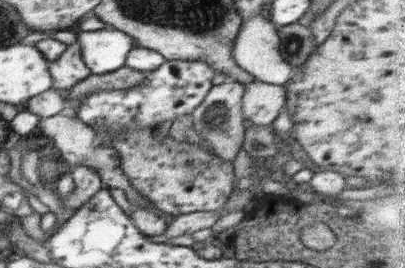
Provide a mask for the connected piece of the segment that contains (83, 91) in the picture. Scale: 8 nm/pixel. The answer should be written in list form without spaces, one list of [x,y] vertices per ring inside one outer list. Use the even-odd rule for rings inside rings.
[[[128,66],[111,71],[105,74],[90,74],[86,79],[73,85],[69,89],[70,105],[74,108],[77,114],[81,109],[81,101],[89,93],[98,89],[130,89],[138,85],[146,76],[148,71],[136,71]]]

